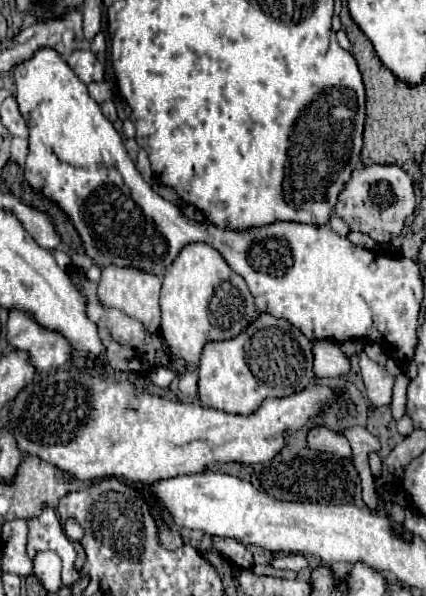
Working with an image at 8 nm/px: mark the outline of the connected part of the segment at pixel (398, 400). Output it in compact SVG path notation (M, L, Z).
M399 374L395 380L395 386L393 386L393 402L391 402L391 412L393 412L395 420L399 420L405 414L407 386L409 386L409 378L405 374Z

